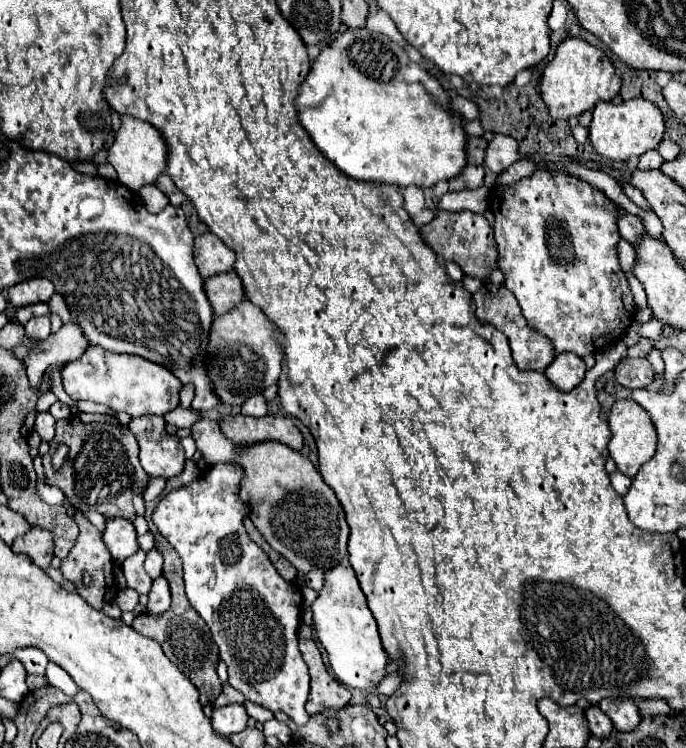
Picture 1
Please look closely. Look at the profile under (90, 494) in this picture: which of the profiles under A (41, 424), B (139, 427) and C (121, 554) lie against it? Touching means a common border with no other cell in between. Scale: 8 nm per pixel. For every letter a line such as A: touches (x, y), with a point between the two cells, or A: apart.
A: touches (54, 432)
B: touches (138, 451)
C: touches (119, 517)

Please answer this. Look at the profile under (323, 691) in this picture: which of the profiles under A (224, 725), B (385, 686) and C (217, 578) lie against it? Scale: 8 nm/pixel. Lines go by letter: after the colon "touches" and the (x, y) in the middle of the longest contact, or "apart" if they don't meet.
A: apart
B: apart
C: touches (309, 677)

